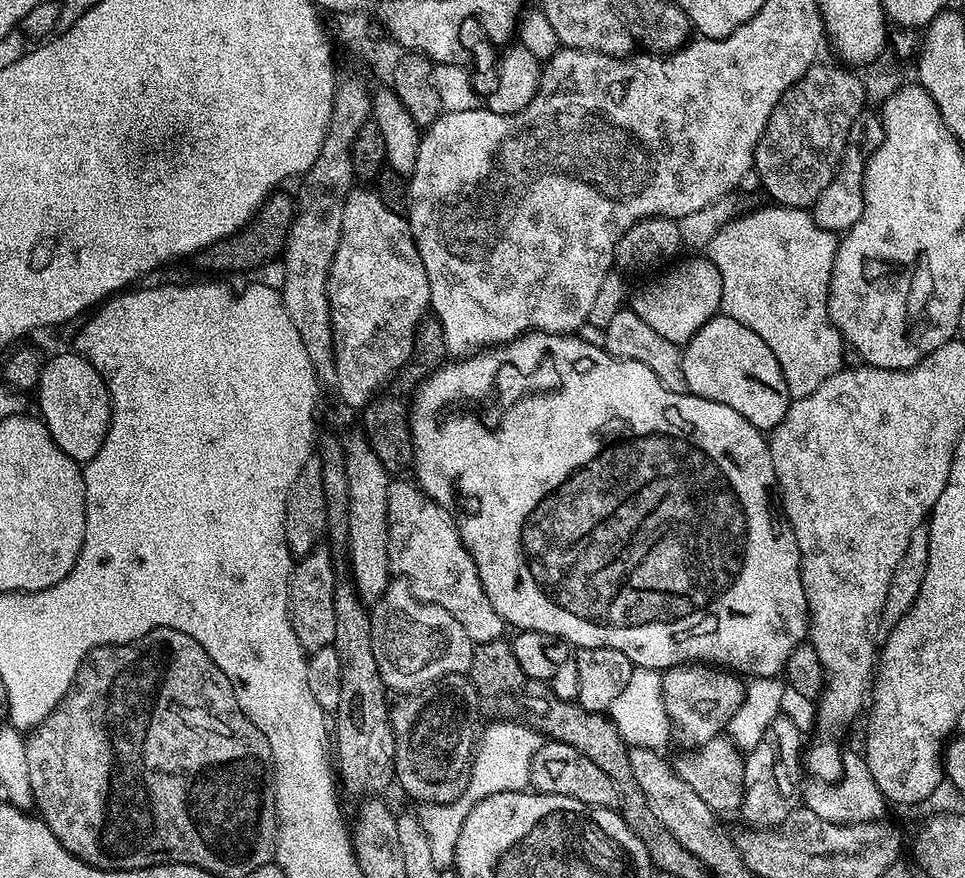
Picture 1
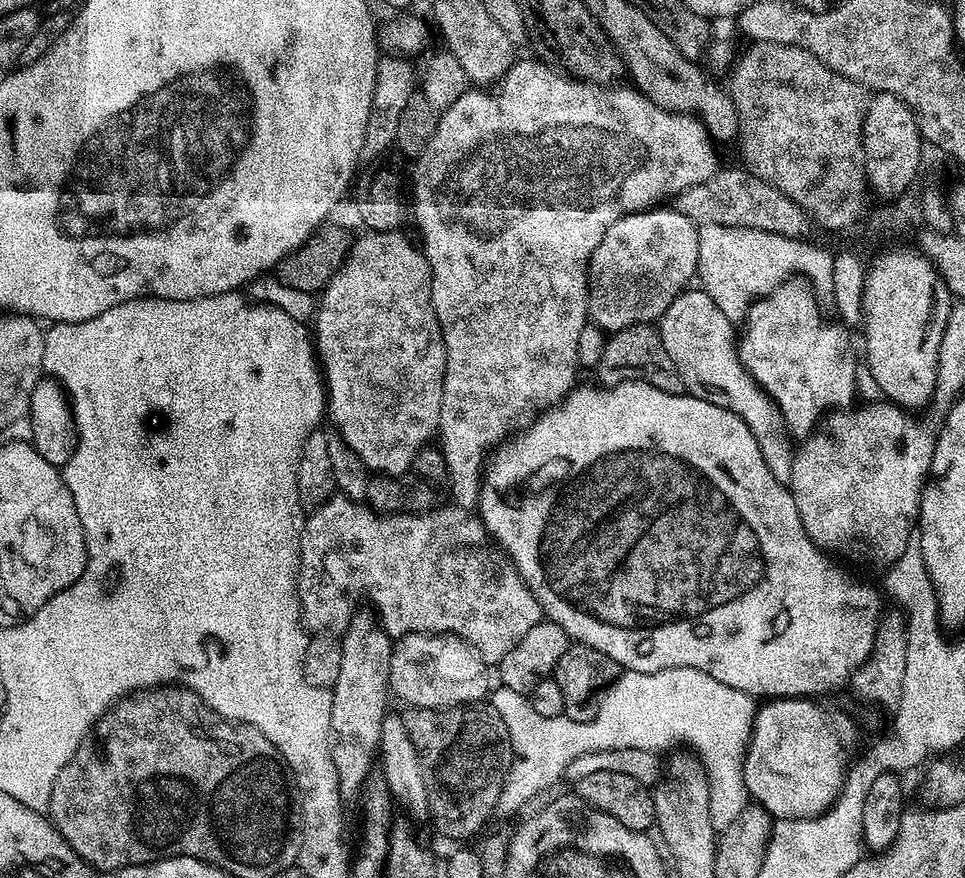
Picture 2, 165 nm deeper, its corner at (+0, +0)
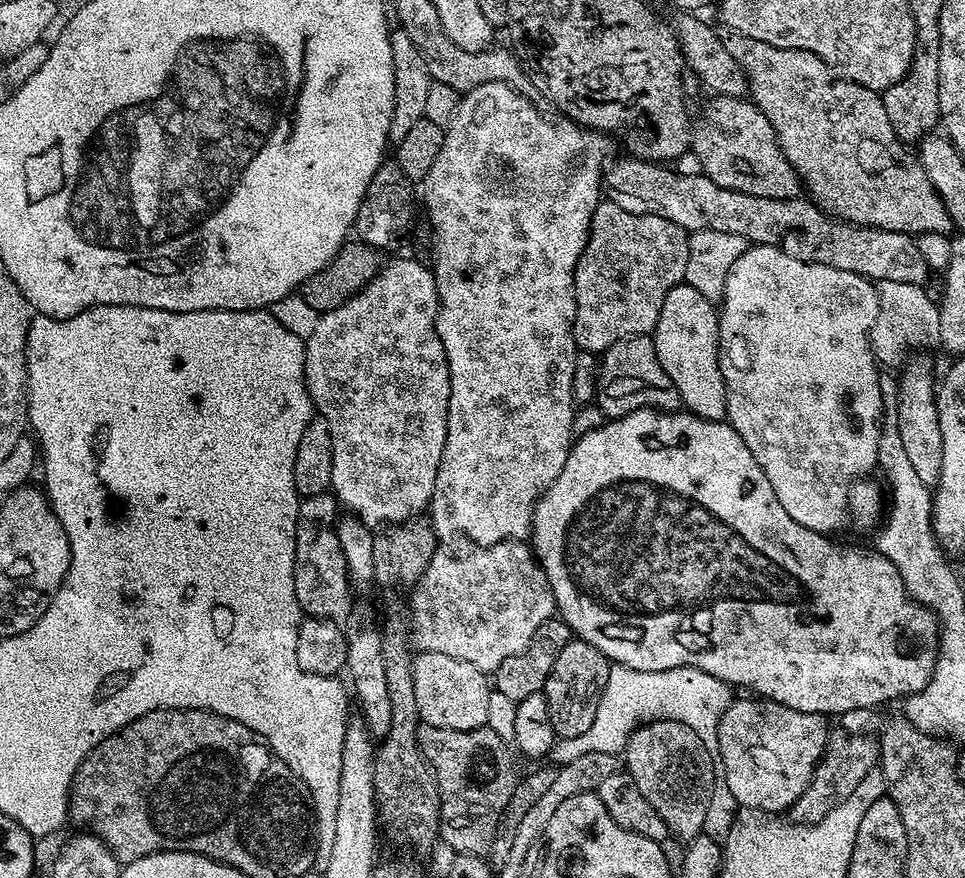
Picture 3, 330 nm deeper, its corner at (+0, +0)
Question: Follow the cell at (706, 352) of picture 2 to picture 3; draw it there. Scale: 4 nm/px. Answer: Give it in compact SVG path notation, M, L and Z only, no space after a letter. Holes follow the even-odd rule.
M683 283L674 286L674 290L670 290L670 294L666 294L666 302L662 302L662 314L658 314L658 322L654 329L656 353L658 354L658 362L662 366L662 370L666 372L670 378L670 382L678 390L683 407L687 409L687 411L701 416L704 420L724 420L726 416L726 386L722 382L722 370L720 369L720 339L718 338L719 325L720 317L718 315L717 305L711 300L702 298L702 294L698 294L698 290L694 290L694 286Z

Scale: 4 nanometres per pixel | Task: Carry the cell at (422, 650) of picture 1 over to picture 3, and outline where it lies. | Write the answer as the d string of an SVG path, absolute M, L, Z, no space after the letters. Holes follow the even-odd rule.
M417 651L412 657L412 678L414 680L414 702L418 704L418 714L423 723L430 726L438 726L442 730L474 730L487 725L488 715L486 714L486 706L490 706L490 680L485 672L478 670L478 666L470 666L470 662L462 662L458 658L450 658L450 654Z

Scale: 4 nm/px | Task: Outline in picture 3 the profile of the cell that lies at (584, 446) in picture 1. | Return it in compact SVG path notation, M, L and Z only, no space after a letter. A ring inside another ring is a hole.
M639 408L625 416L605 419L604 424L588 433L582 433L575 437L572 449L568 451L566 466L562 466L562 474L554 478L554 482L540 495L536 501L536 508L532 512L532 530L530 533L530 547L537 562L542 566L546 578L550 582L550 590L554 594L556 611L559 619L566 621L572 627L573 637L585 640L590 646L594 646L613 665L621 668L633 668L634 670L646 670L647 672L661 672L662 670L674 670L675 668L697 668L714 678L718 678L723 684L733 689L749 688L749 693L765 700L772 700L782 706L790 706L790 710L802 710L806 714L818 714L825 718L840 716L843 712L856 712L859 708L876 708L879 704L888 704L891 700L907 698L913 692L920 692L922 686L930 678L933 667L936 664L936 620L928 608L916 603L908 597L908 591L904 589L900 575L894 570L894 564L887 560L881 552L864 548L847 548L844 544L835 544L835 539L829 538L823 532L806 530L806 526L798 526L790 514L778 502L778 494L774 494L774 486L770 486L770 478L758 466L754 454L750 454L750 446L742 442L742 438L732 429L732 425L724 420L704 420L687 410L657 410L655 408Z

